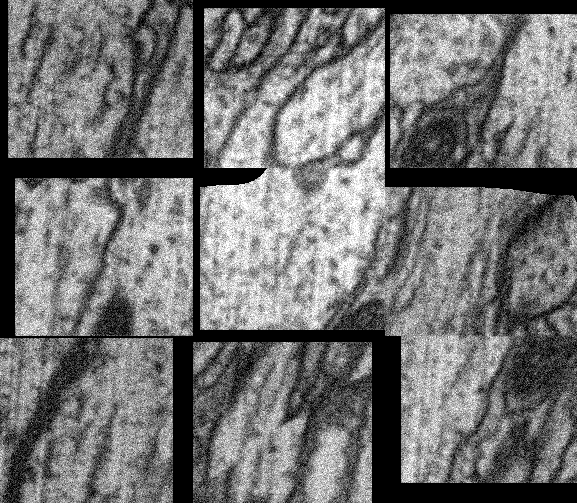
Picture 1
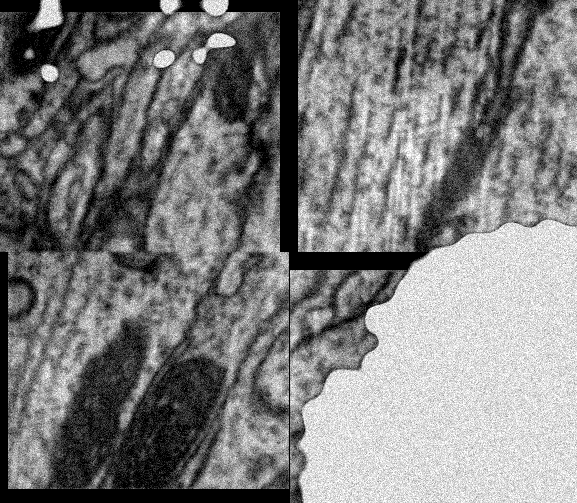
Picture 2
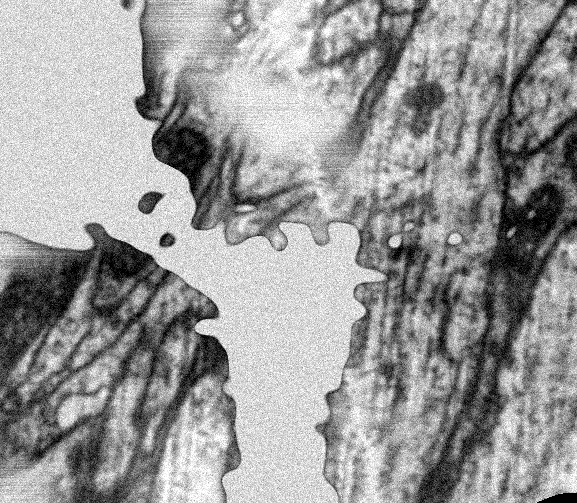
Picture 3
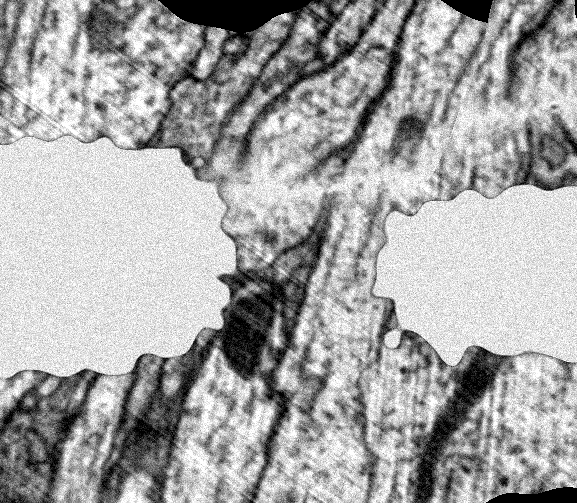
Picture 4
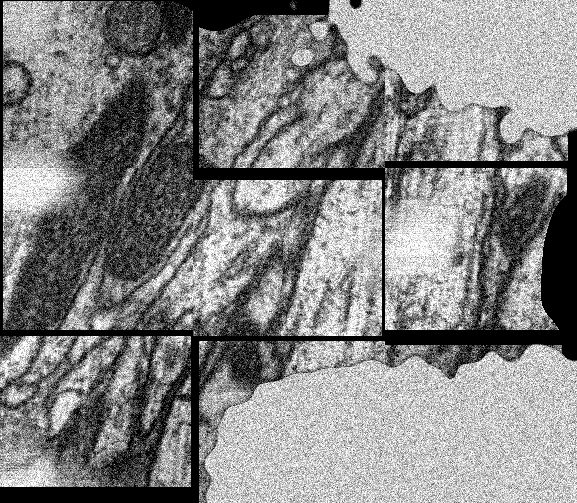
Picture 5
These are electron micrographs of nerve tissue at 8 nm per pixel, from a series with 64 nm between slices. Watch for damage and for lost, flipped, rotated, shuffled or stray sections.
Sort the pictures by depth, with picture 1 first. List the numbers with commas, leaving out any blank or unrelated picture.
1, 4, 2, 5, 3

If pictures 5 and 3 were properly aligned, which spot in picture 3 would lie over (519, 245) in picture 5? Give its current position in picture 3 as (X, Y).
(527, 263)

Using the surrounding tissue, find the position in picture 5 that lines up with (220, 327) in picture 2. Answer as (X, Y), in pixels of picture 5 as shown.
(216, 126)

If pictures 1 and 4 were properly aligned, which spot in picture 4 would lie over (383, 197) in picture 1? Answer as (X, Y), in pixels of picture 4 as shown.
(180, 48)

